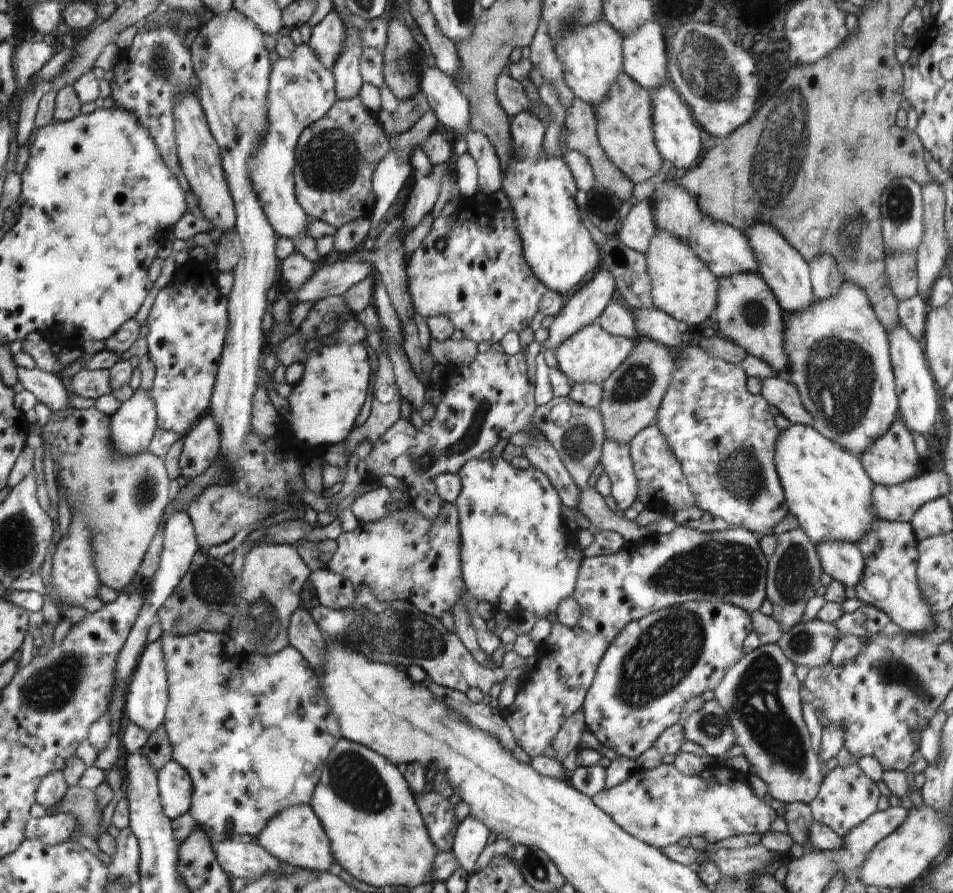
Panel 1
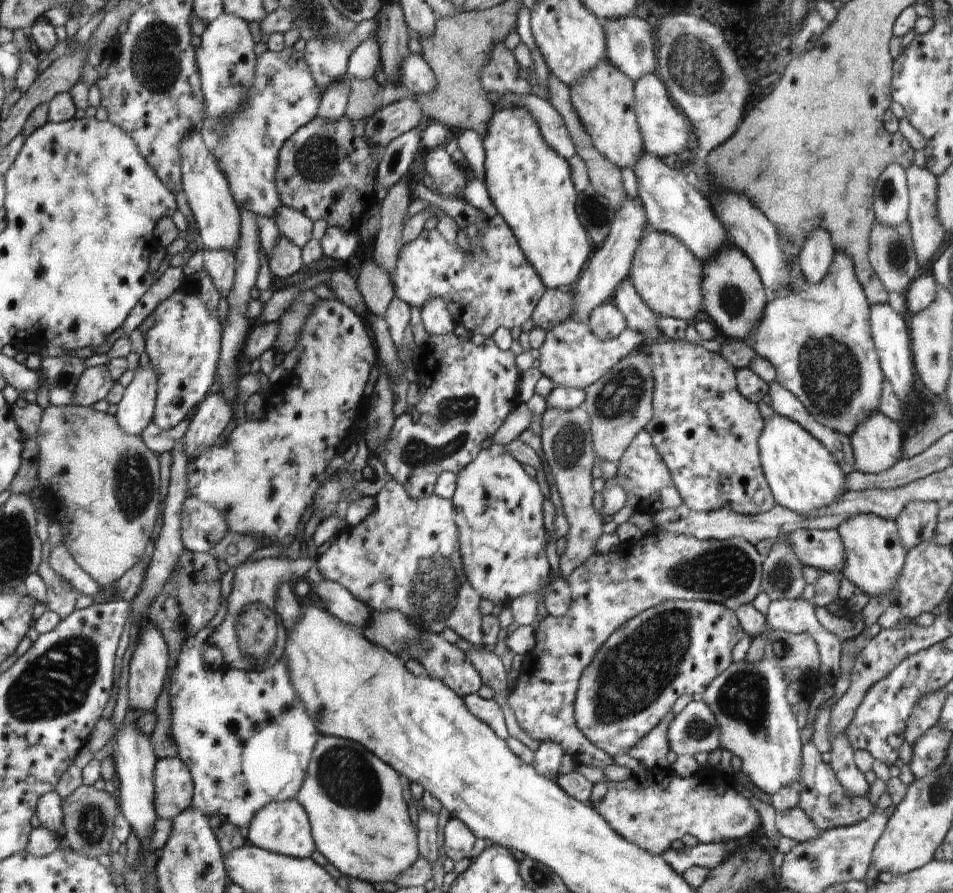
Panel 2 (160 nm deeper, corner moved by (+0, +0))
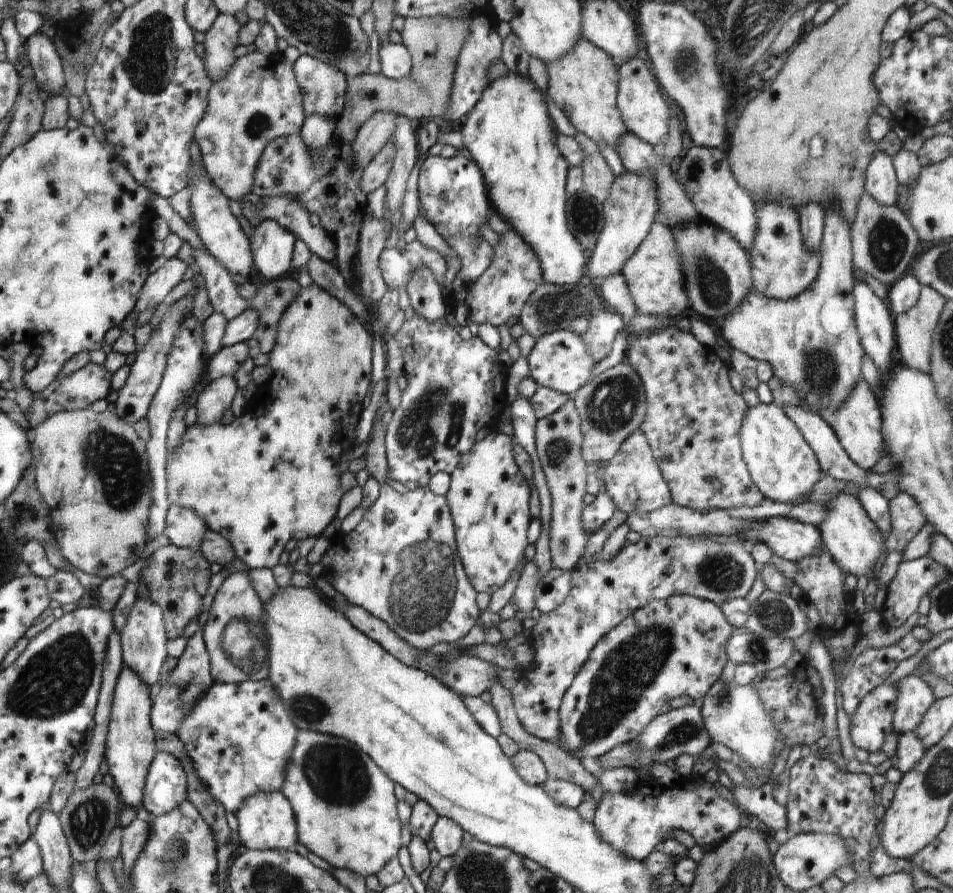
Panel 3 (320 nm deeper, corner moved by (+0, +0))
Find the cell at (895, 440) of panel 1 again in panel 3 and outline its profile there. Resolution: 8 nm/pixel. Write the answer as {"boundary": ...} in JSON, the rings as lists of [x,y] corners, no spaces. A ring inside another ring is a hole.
{"boundary":[[[863,378],[858,379],[848,396],[835,408],[828,407],[819,415],[835,430],[836,436],[845,453],[860,468],[870,472],[875,463],[885,455],[885,445],[881,433],[881,412],[878,398],[869,383]]]}

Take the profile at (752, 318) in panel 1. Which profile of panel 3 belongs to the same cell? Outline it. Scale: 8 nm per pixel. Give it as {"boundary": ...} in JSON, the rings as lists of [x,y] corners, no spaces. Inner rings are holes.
{"boundary":[[[699,221],[672,228],[676,252],[685,278],[689,304],[702,318],[724,318],[752,291],[751,260],[739,242],[727,231]]]}

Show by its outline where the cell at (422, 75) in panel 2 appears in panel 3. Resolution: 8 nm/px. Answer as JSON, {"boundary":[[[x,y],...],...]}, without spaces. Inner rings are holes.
{"boundary":[[[386,41],[379,44],[381,73],[391,79],[407,77],[410,74],[412,59],[407,46]]]}

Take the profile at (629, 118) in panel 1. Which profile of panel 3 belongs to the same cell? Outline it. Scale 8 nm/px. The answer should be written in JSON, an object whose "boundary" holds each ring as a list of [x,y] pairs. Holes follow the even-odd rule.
{"boundary":[[[582,36],[563,57],[545,65],[548,73],[547,99],[564,112],[578,133],[585,134],[596,144],[615,146],[626,130],[616,106],[619,76],[618,66],[612,57]]]}

